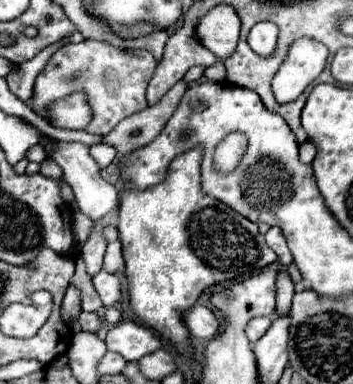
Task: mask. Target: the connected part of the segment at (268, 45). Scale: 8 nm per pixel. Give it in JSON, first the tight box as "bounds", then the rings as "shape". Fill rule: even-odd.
{"bounds":[248,21,278,57],"shape":[[[270,21],[256,23],[248,35],[248,45],[256,55],[262,57],[270,57],[274,53],[276,41],[278,41],[278,27]]]}

